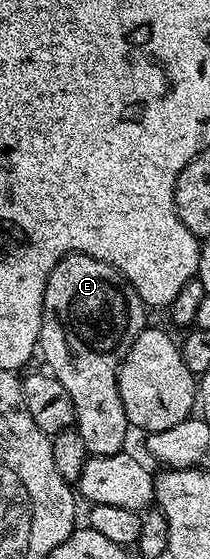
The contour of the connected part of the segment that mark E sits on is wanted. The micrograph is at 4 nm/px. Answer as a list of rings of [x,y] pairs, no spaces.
[[[67,255],[48,274],[42,301],[38,351],[41,356],[44,354],[48,362],[47,370],[58,381],[62,381],[62,385],[66,385],[66,393],[70,393],[70,401],[74,401],[74,428],[81,434],[89,456],[119,455],[125,450],[124,442],[128,439],[130,424],[116,388],[116,375],[120,371],[124,354],[130,345],[134,345],[138,333],[144,331],[144,311],[146,304],[140,300],[124,274],[106,261],[98,261],[89,255]]]

